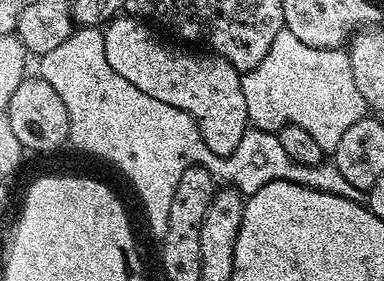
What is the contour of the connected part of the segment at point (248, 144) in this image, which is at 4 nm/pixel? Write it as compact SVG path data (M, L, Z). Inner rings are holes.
M78 27L69 35L67 42L62 42L60 46L55 46L55 50L47 50L47 54L40 56L39 64L41 64L40 79L46 80L51 90L59 94L63 106L67 106L68 143L74 144L81 152L90 152L91 155L98 156L99 159L106 160L109 164L114 164L129 179L130 186L137 191L137 196L141 199L141 208L145 211L146 218L149 219L149 228L154 232L154 237L160 238L167 234L167 218L165 217L167 198L173 195L178 176L181 176L183 170L187 170L192 164L198 164L199 167L207 169L218 185L232 186L246 198L255 194L255 190L267 186L267 182L272 180L295 182L304 188L319 190L327 194L339 194L348 198L354 195L355 190L347 182L347 178L338 176L337 167L331 162L296 164L291 154L283 150L276 132L264 132L262 128L250 126L246 128L239 146L235 146L231 154L220 156L210 152L191 114L175 106L167 106L167 102L159 102L159 98L151 98L151 94L143 94L143 90L131 86L127 78L111 70L111 65L105 57L105 33L100 27Z

